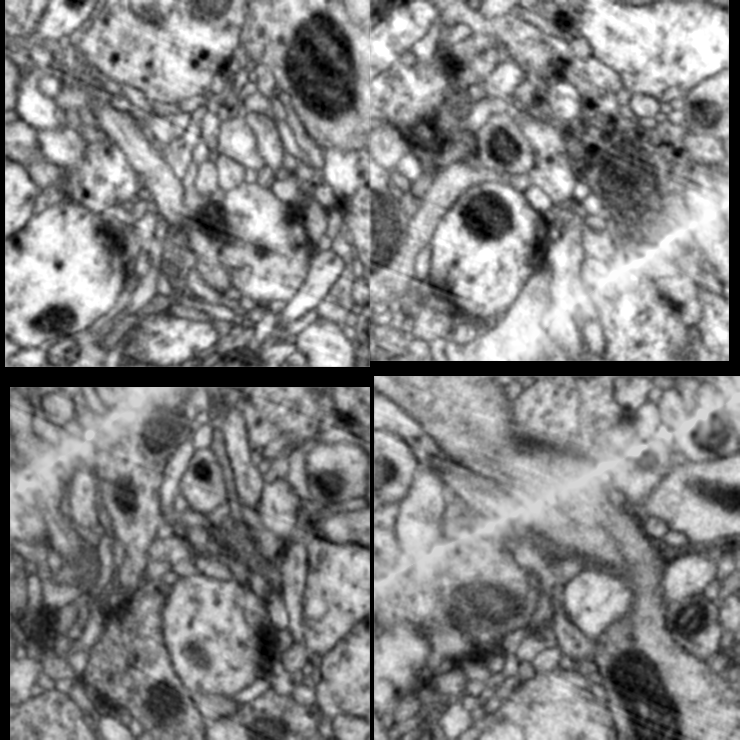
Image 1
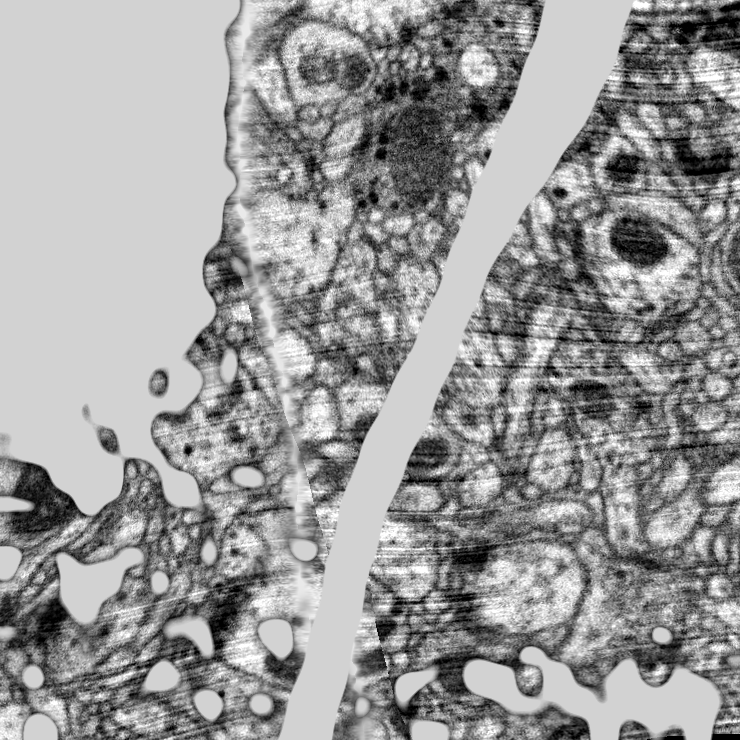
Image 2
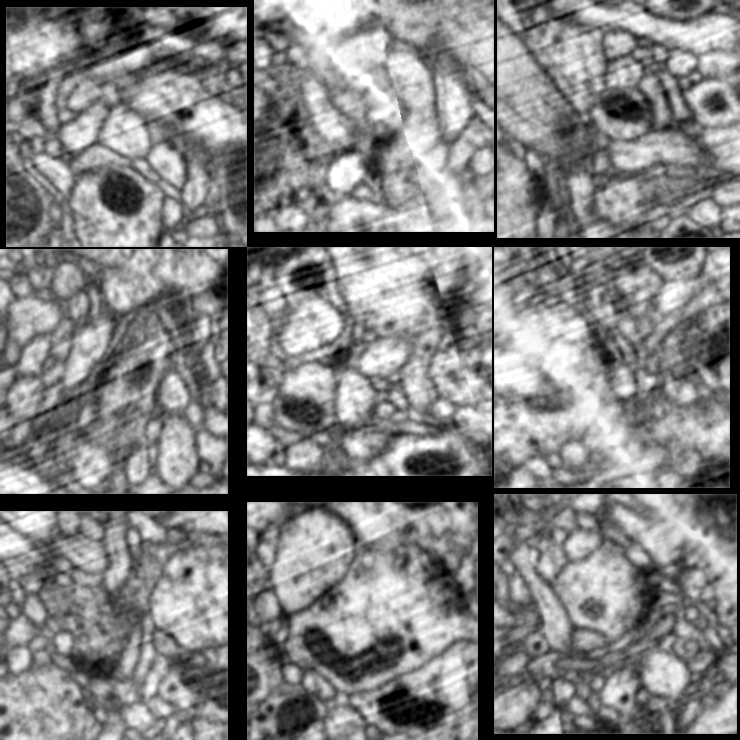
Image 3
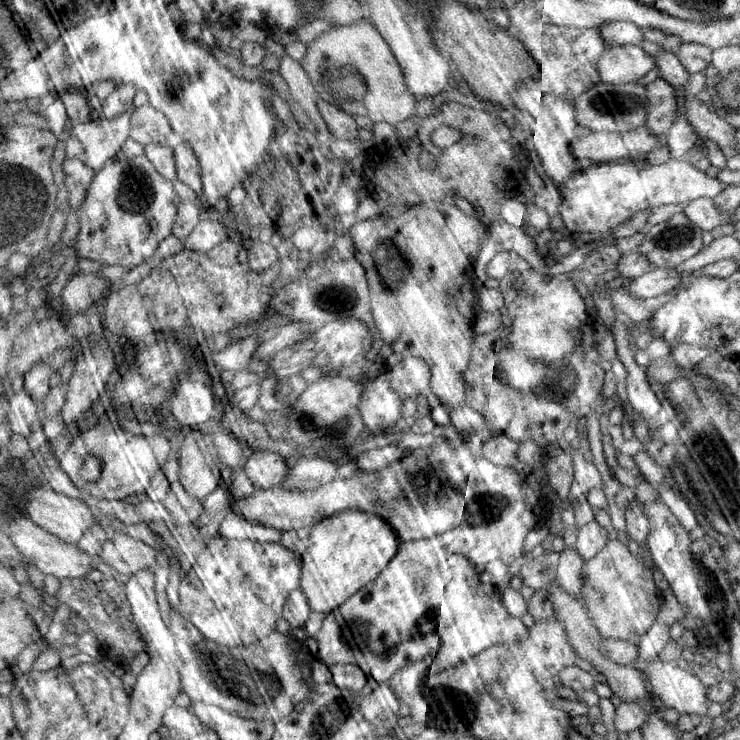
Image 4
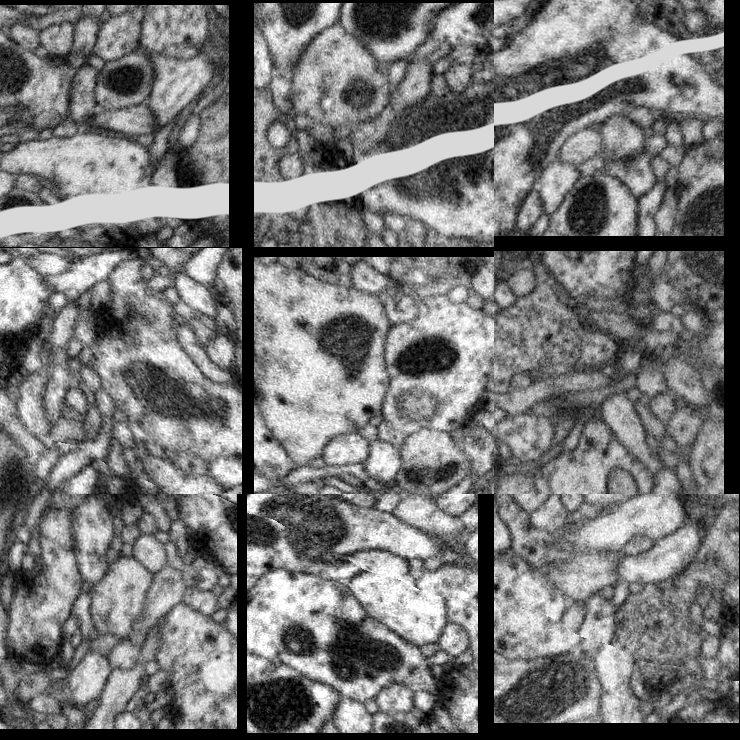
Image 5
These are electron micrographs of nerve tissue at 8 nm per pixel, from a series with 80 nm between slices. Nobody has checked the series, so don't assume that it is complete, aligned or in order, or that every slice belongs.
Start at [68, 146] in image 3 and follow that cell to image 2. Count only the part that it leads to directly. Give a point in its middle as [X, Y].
[637, 133]

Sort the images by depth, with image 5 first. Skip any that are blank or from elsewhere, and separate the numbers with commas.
5, 4, 3, 2, 1

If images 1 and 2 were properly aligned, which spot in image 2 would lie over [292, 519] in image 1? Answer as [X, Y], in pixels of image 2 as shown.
[455, 497]

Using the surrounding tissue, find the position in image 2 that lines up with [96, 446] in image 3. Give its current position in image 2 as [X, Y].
[636, 453]

